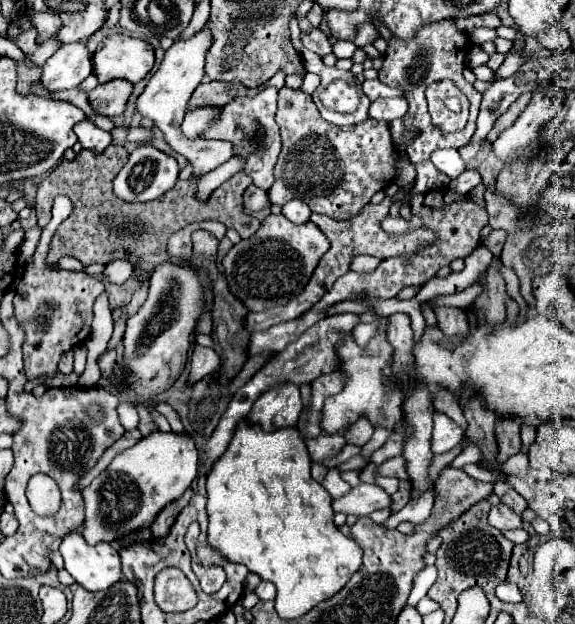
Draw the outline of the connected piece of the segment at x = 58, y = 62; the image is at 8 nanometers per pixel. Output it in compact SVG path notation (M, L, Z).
M68 43L62 45L42 67L42 85L46 89L72 89L92 73L92 55L84 43Z

